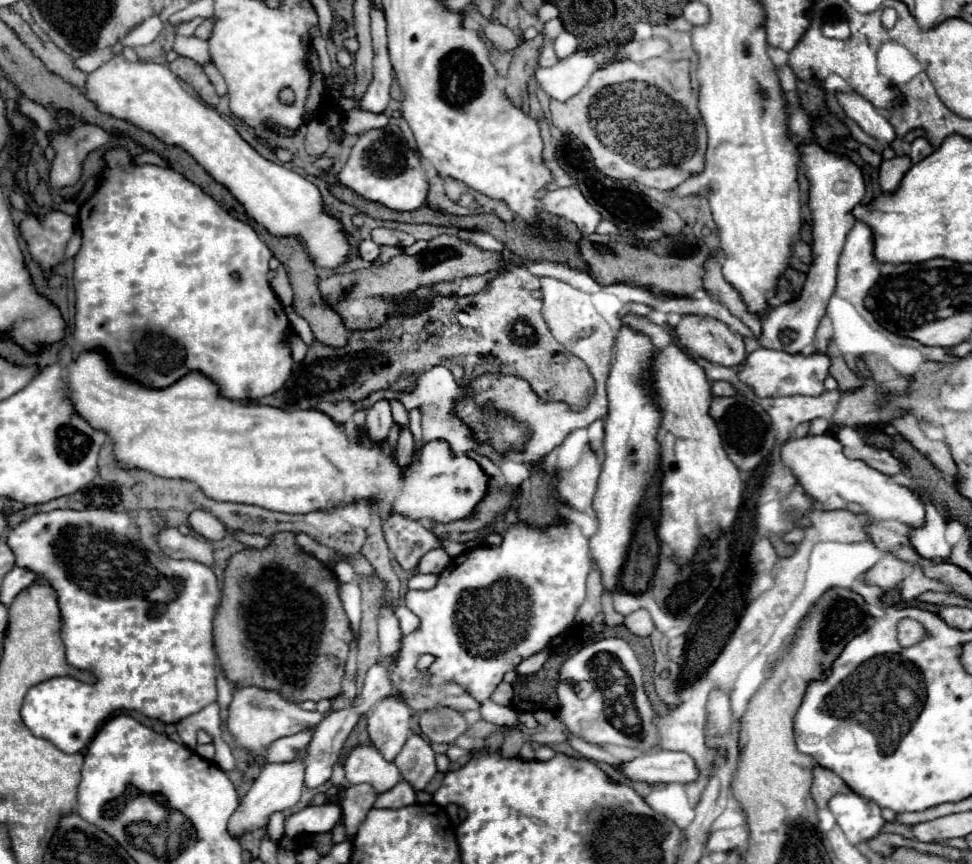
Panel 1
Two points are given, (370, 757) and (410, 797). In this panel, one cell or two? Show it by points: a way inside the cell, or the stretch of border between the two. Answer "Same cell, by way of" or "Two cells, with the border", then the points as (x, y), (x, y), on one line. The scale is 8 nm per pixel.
Two cells, with the border (377, 795), (384, 794), (384, 792), (392, 790), (392, 788), (394, 788), (396, 784), (399, 784), (400, 780), (403, 779)

